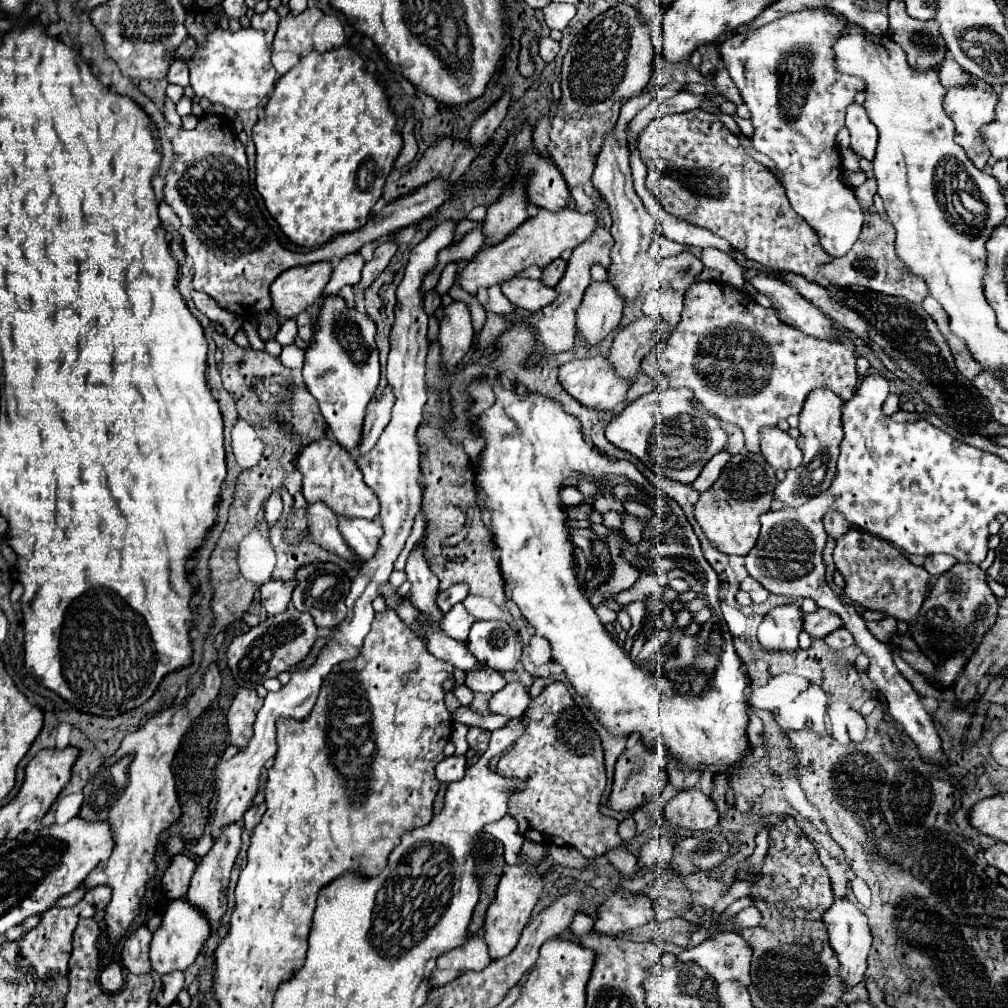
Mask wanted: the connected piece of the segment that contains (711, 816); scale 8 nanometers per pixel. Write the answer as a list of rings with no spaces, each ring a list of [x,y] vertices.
[[[691,788],[669,800],[665,806],[665,820],[675,828],[711,830],[717,824],[719,814],[711,798],[707,798],[699,788]]]

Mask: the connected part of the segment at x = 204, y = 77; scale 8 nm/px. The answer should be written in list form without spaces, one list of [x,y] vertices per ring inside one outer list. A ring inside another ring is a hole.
[[[215,28],[187,60],[187,66],[195,96],[209,98],[213,104],[223,104],[235,112],[257,108],[273,92],[277,80],[265,32],[257,32],[253,28],[241,28],[239,32]]]

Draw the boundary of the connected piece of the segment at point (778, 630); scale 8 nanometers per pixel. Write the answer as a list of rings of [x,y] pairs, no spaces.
[[[783,604],[773,608],[759,626],[759,644],[765,650],[797,650],[797,636],[803,628],[799,604]]]

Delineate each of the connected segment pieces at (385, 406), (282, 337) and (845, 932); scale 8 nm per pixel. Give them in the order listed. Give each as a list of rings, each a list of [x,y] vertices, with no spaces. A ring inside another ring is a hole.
[[[387,384],[383,394],[379,398],[373,400],[375,402],[375,412],[371,412],[367,408],[367,416],[365,416],[365,430],[363,430],[363,440],[361,440],[361,446],[359,446],[359,452],[367,452],[369,446],[373,446],[377,442],[377,438],[381,436],[383,428],[387,426],[389,418],[391,418],[391,408],[395,404],[395,394],[391,392],[391,386]]]
[[[289,318],[289,320],[285,320],[281,324],[275,340],[285,346],[285,344],[293,344],[295,338],[297,338],[297,322],[295,322],[295,318]]]
[[[835,896],[833,906],[823,914],[823,922],[829,932],[831,948],[835,950],[835,954],[839,958],[839,966],[841,966],[839,978],[843,980],[843,990],[849,990],[863,980],[863,974],[867,970],[867,954],[871,948],[871,932],[867,926],[867,918],[861,914],[861,910],[853,902],[849,902],[841,896]]]

